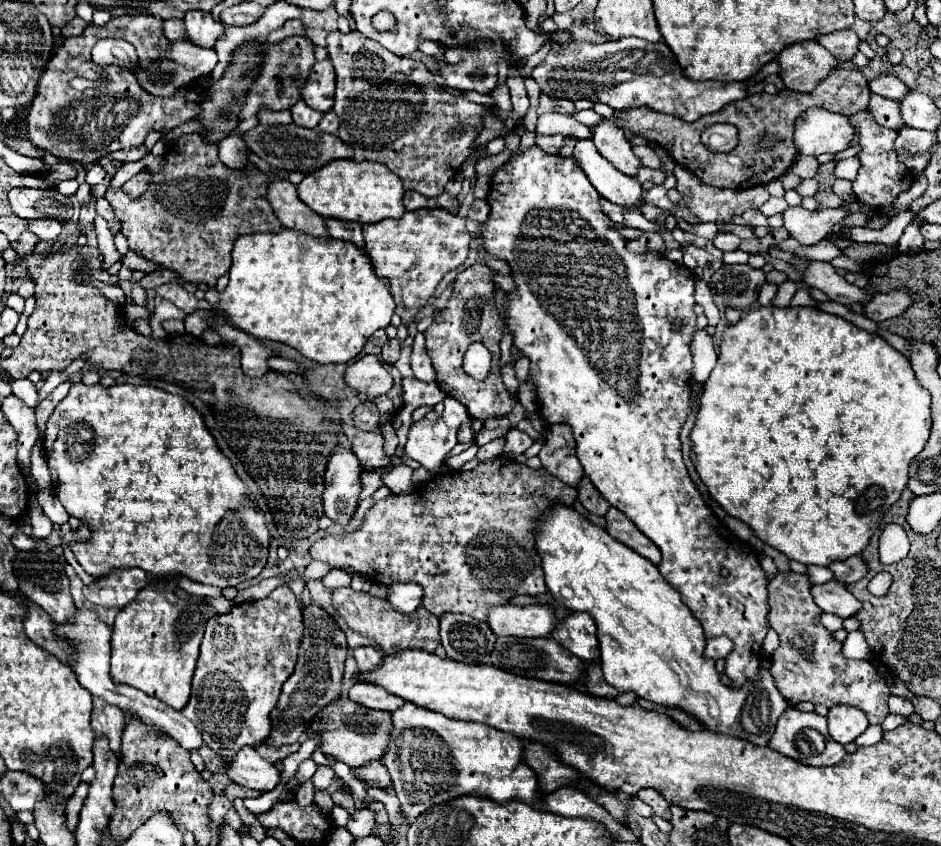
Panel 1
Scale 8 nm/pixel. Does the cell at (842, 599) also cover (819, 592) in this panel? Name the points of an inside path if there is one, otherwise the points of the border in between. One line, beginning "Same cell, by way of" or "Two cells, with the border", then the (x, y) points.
Same cell, by way of (831, 598)

